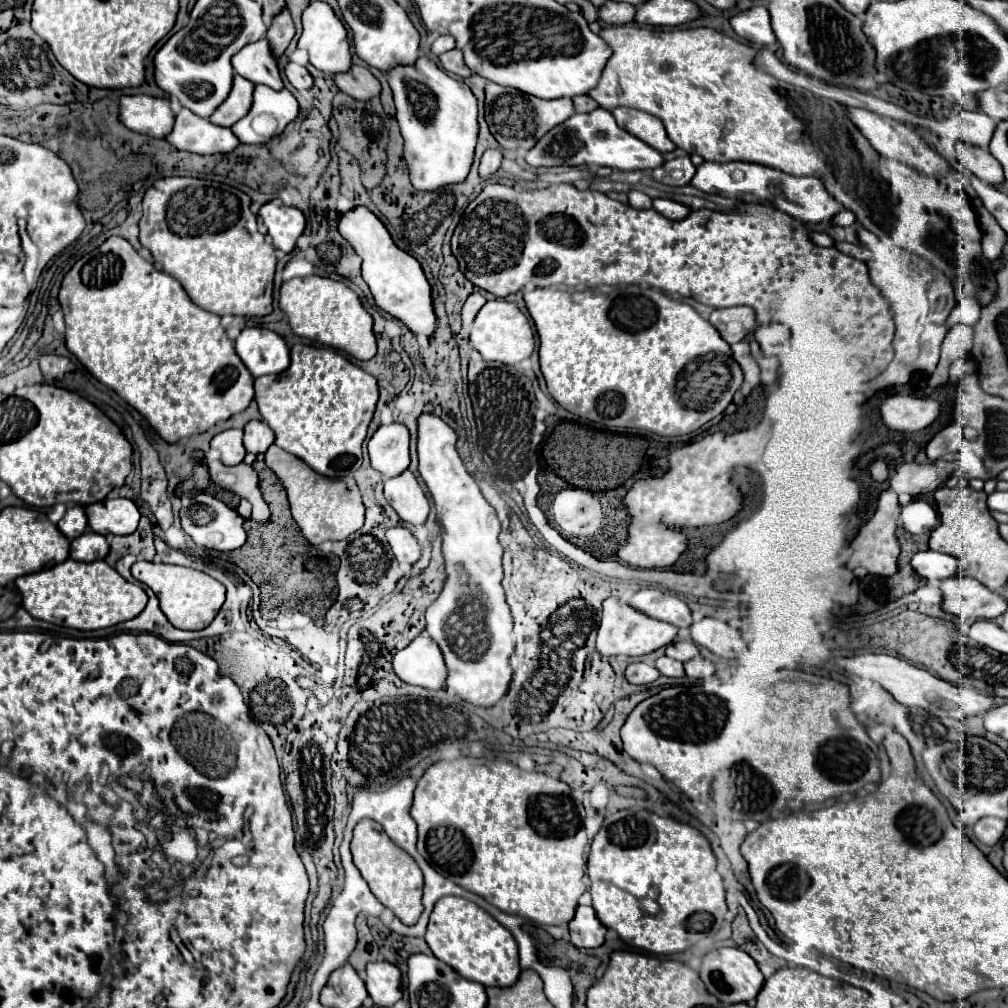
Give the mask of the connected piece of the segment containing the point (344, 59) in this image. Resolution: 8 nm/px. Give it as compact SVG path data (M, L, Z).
M312 1L302 13L302 25L304 25L304 31L302 31L302 37L298 41L298 49L306 47L310 63L316 69L320 69L324 73L344 73L350 69L352 55L350 55L348 33L328 3Z

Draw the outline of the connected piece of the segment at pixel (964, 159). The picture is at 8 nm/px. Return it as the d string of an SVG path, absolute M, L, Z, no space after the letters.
M958 143L956 145L956 157L960 163L964 163L976 177L990 185L998 185L1004 181L1002 167L996 163L996 159L990 155L990 151L982 147L972 147L968 143Z

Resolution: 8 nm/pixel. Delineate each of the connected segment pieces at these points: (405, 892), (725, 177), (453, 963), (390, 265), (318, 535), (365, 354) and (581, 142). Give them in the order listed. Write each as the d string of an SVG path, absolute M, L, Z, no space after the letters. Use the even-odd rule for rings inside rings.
M364 819L354 827L352 857L354 857L354 865L362 873L364 881L368 883L376 899L384 907L392 909L394 915L404 925L414 925L424 909L422 907L422 871L416 865L416 861L406 851L396 847L390 841L390 837L384 833L384 829L370 819Z
M704 161L694 179L692 185L698 187L704 193L716 193L726 195L732 199L732 195L738 195L744 201L762 201L766 197L766 203L772 203L780 211L792 215L793 218L804 223L829 223L834 215L838 215L844 207L828 195L824 183L820 183L818 177L796 177L788 175L784 171L774 171L772 167L754 165L754 163L708 163Z
M442 897L430 915L424 939L434 957L444 961L460 977L466 977L470 981L482 983L486 987L510 987L520 975L518 945L510 931L468 899Z
M358 205L346 213L338 215L338 231L340 235L354 247L354 251L362 259L362 277L370 285L374 301L380 309L400 319L410 327L412 333L432 335L436 329L436 315L432 307L430 283L420 267L420 263L396 247L384 223L364 205Z
M270 445L266 455L266 465L278 475L282 481L292 517L298 523L302 535L312 543L318 545L322 541L340 541L356 533L364 525L364 503L360 497L360 491L356 487L356 481L352 477L344 479L328 479L316 471L312 471L302 459L286 453L284 449Z
M320 275L294 277L282 283L280 309L288 315L292 331L300 337L318 339L320 343L346 351L348 355L368 361L376 355L376 337L372 331L372 317L362 307L358 295L342 281Z
M596 109L592 113L576 113L564 123L556 125L548 135L544 135L528 153L526 163L532 167L554 167L554 165L606 165L622 171L636 169L656 169L662 165L662 155L652 147L624 131L616 125L616 119L606 109Z

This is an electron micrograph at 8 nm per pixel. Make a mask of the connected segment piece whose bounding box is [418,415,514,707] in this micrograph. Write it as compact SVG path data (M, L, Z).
M422 415L418 419L418 471L428 485L438 511L442 553L448 571L448 581L440 597L426 611L426 631L444 655L448 667L446 685L454 689L460 699L478 707L490 707L506 693L512 679L512 615L500 585L500 521L494 507L490 507L490 503L482 497L476 481L458 457L456 439L454 429L440 417Z

